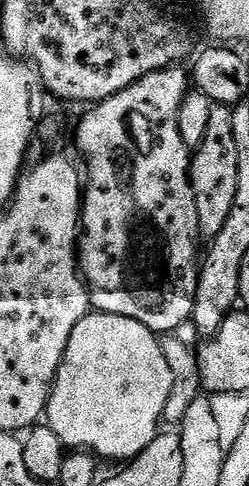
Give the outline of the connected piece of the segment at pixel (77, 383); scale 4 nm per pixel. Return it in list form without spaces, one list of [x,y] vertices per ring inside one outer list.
[[[90,313],[85,319],[78,321],[78,325],[74,325],[74,333],[70,333],[70,341],[66,345],[64,360],[58,369],[55,381],[52,382],[52,396],[48,398],[46,425],[64,443],[65,448],[73,451],[86,451],[99,457],[101,460],[124,459],[120,461],[131,461],[135,459],[138,453],[142,453],[142,449],[146,449],[146,445],[150,445],[152,439],[156,438],[158,434],[158,428],[156,426],[161,425],[164,418],[164,410],[166,409],[167,398],[170,395],[172,383],[173,379],[170,367],[162,355],[157,332],[151,331],[146,325],[142,325],[130,317]]]

